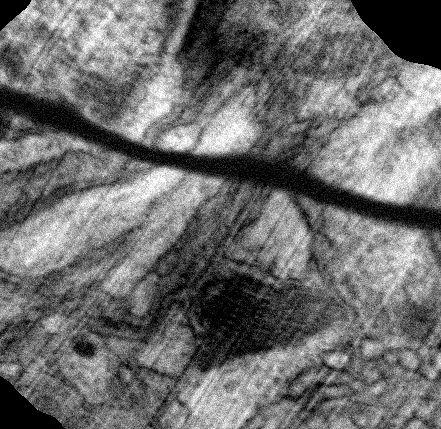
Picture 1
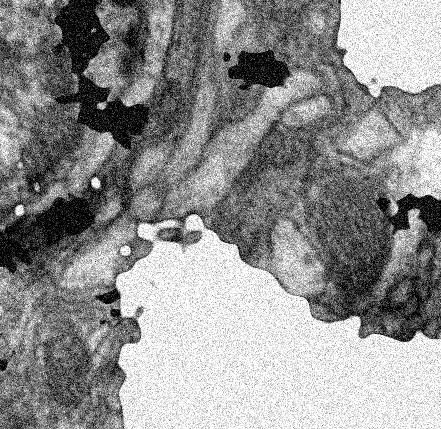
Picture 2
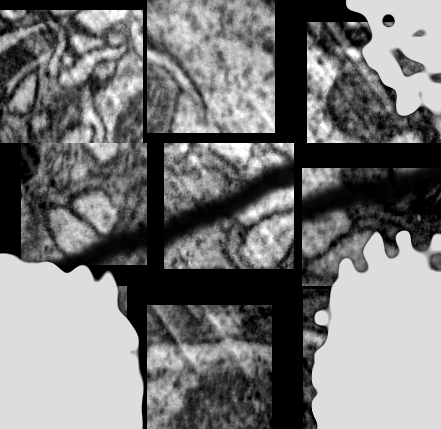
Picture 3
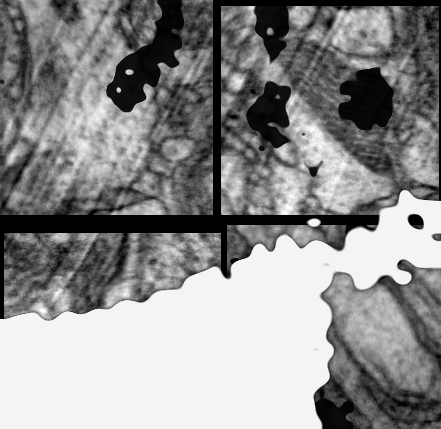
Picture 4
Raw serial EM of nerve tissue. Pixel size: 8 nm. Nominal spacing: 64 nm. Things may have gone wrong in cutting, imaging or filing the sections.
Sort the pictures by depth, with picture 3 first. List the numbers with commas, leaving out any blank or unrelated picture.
3, 2, 1, 4

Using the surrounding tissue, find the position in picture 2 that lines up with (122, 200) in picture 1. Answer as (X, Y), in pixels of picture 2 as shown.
(204, 106)

